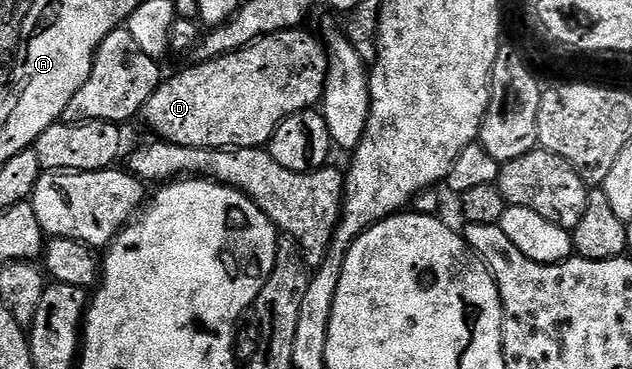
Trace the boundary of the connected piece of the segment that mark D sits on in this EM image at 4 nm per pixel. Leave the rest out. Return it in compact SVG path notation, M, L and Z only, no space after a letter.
M295 29L292 31L277 31L271 35L266 35L262 39L257 39L255 43L251 43L249 47L241 47L239 51L233 51L227 55L221 55L218 59L207 59L205 61L195 62L195 67L186 67L183 71L178 71L174 76L163 78L159 83L156 93L152 93L152 97L148 97L148 101L141 109L141 118L146 118L146 123L155 131L159 140L175 143L176 145L184 145L185 147L261 147L265 148L269 144L272 133L276 133L276 129L280 125L280 121L284 121L288 117L292 117L292 113L300 113L317 108L322 102L322 94L326 88L326 74L328 73L328 65L330 64L328 52L324 46L323 40L318 39L314 35L309 35L306 29Z

